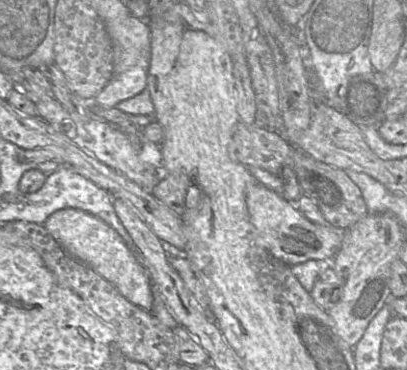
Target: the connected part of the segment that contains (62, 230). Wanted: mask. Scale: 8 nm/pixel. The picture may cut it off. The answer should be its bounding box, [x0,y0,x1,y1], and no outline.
[43,208,154,311]

